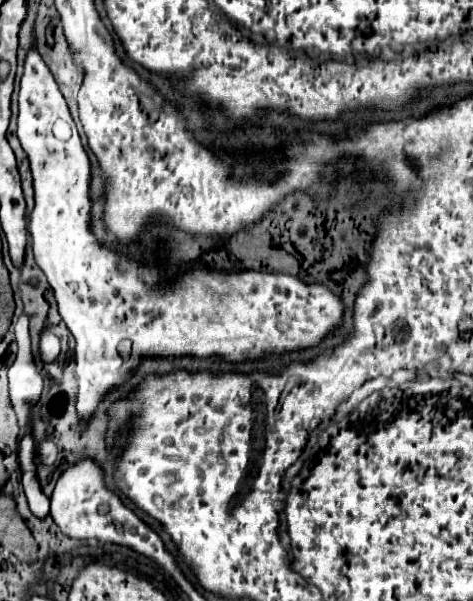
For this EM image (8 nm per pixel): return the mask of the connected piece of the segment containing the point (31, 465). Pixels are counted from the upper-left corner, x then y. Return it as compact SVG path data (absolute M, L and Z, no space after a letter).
M29 431L25 439L19 443L19 463L25 471L35 471L35 441Z

